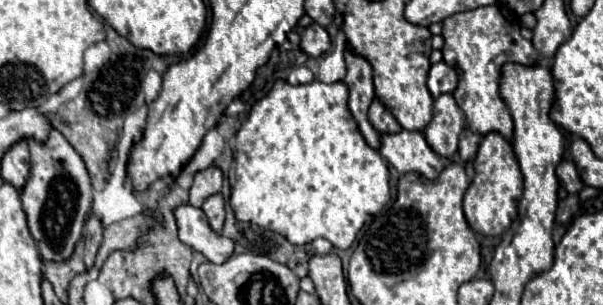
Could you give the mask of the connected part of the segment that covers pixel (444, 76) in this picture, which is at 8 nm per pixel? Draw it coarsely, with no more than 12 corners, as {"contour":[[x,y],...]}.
{"contour":[[443,61],[431,65],[427,87],[433,97],[453,93],[457,73]]}

